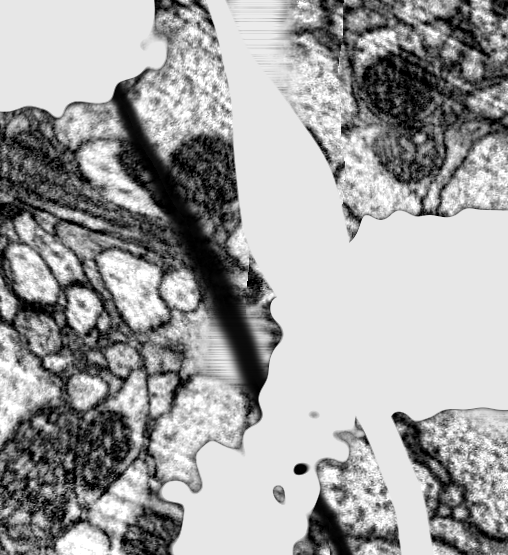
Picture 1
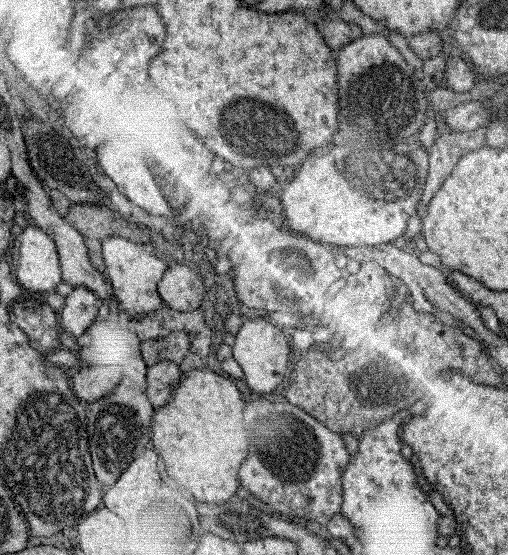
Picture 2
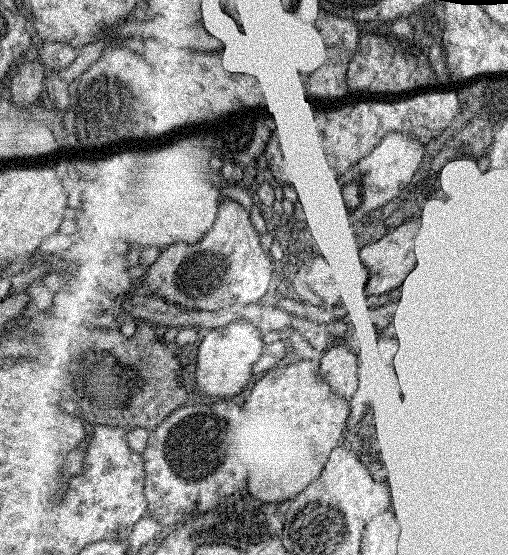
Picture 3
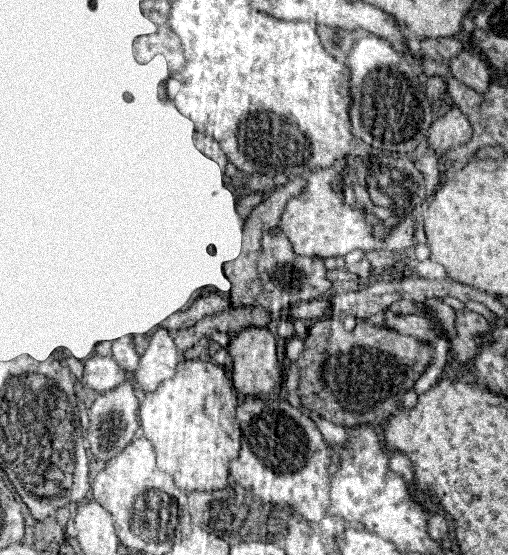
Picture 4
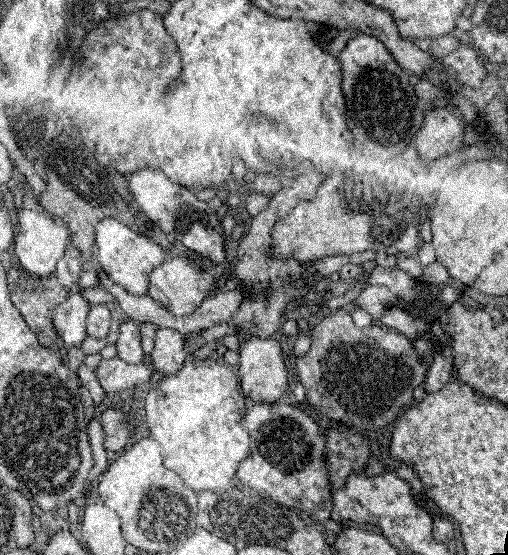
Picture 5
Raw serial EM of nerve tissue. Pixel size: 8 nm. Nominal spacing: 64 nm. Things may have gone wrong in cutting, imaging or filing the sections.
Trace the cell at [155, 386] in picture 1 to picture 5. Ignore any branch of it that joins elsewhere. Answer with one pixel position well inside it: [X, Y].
[169, 355]

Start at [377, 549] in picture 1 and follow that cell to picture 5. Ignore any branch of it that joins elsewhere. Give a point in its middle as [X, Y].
[364, 553]

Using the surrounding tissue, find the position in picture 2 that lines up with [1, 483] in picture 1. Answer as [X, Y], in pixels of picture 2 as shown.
[23, 469]

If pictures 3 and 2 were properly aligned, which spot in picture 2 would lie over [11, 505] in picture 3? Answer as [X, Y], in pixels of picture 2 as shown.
[480, 521]

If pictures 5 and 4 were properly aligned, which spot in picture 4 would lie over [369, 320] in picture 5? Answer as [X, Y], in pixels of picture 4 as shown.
[361, 319]

